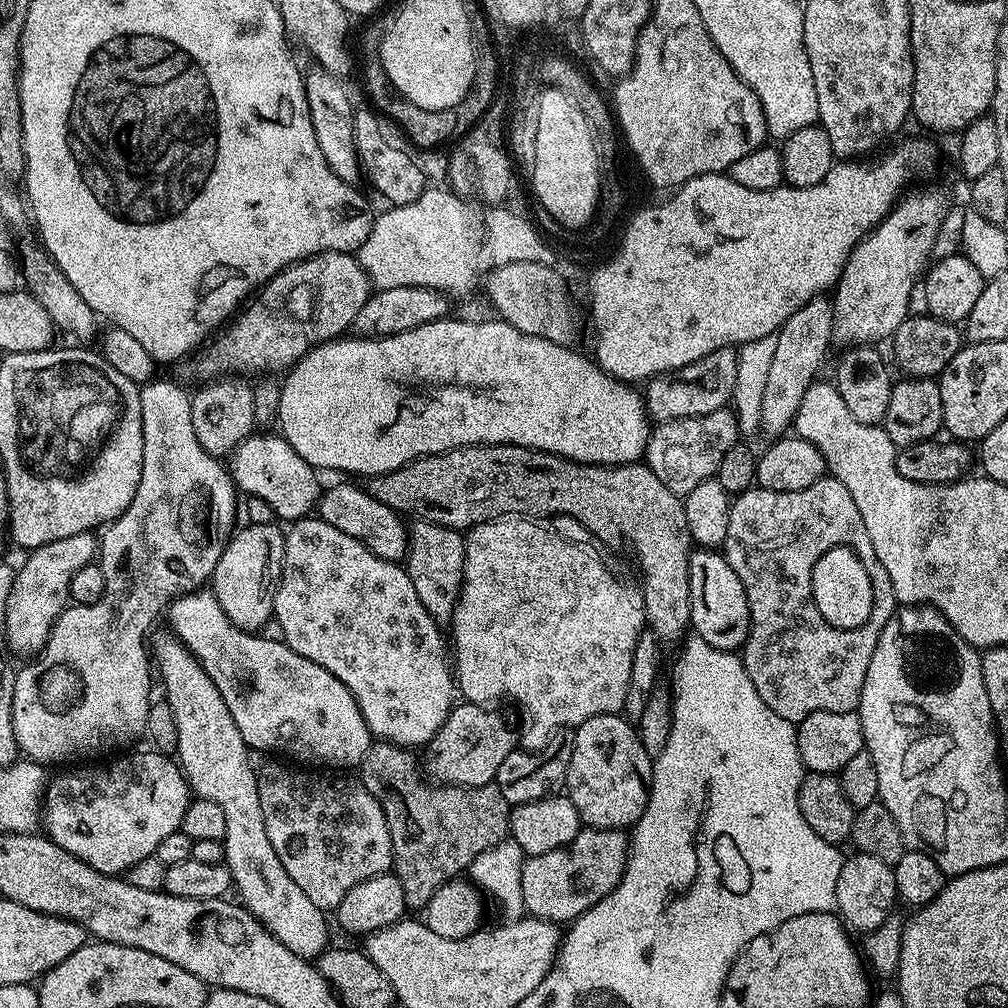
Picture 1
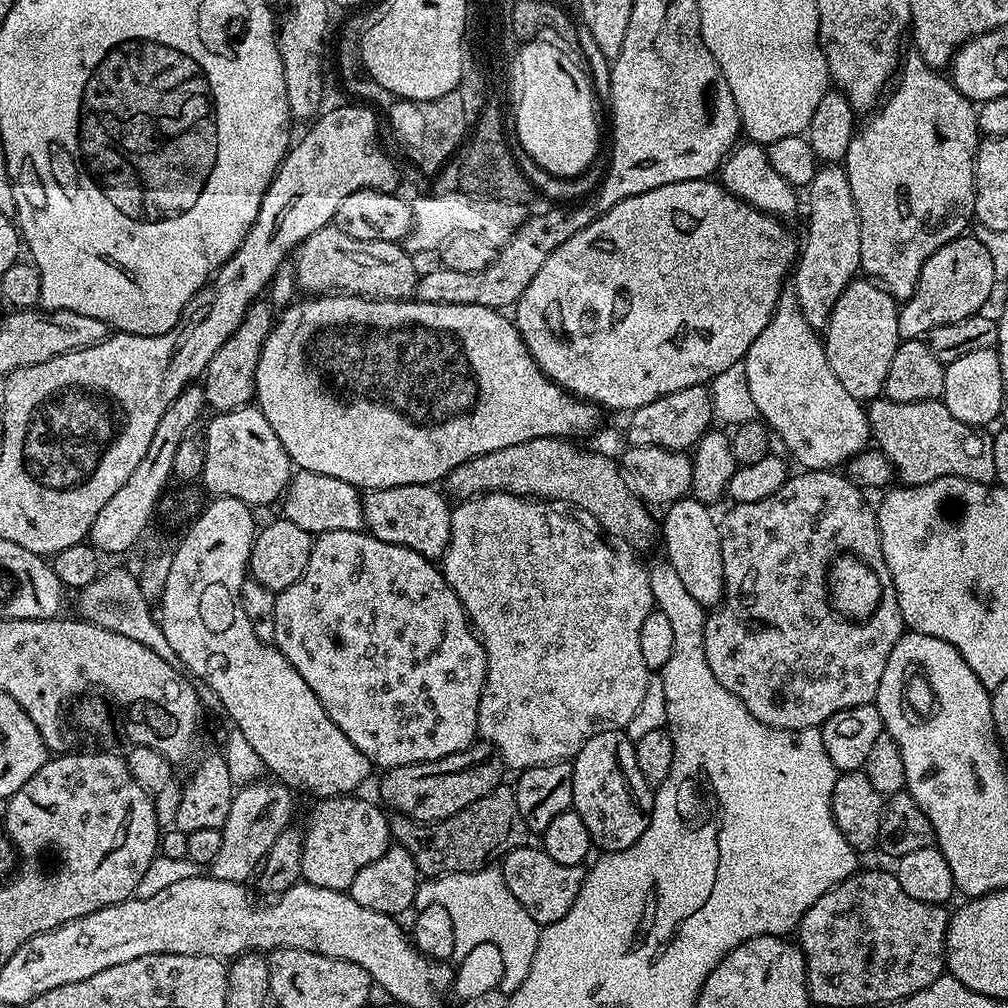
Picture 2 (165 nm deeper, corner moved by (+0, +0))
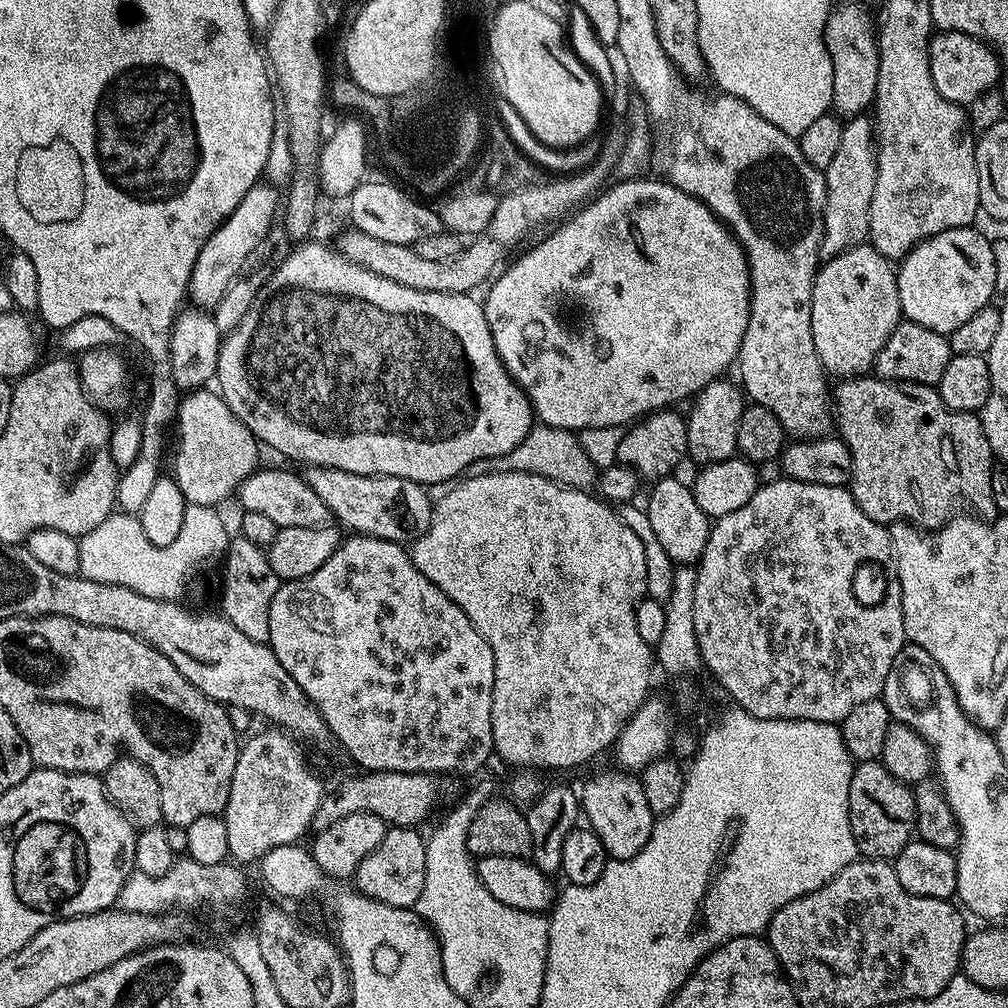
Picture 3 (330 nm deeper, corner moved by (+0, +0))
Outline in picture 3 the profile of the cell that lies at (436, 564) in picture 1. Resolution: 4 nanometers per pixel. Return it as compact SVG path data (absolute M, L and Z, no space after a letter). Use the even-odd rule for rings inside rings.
M312 466L307 471L303 478L310 490L314 490L314 494L326 502L329 513L335 519L337 516L345 529L352 528L348 530L353 533L377 536L380 540L415 542L430 526L434 500L428 497L429 489L423 484L397 476L363 476L337 468Z

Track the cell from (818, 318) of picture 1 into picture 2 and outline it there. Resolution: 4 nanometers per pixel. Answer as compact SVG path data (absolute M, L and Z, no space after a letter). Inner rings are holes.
M830 164L817 171L811 184L806 189L806 195L812 201L808 204L808 237L802 240L802 247L798 252L798 259L794 265L794 291L798 298L798 306L802 310L802 318L815 330L828 327L828 319L846 286L857 279L860 272L860 251L862 250L862 230L858 210L854 202L854 194L850 190L848 176L840 164Z

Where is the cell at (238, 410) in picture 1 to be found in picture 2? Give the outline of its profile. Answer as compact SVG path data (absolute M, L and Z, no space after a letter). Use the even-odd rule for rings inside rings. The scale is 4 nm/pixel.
M261 298L252 304L252 308L242 318L238 330L226 338L222 350L210 358L210 366L202 377L204 398L209 409L217 413L233 412L235 408L242 408L253 403L256 395L256 371L258 370L258 358L262 354L262 346L274 327L274 312L272 316L272 304L268 298Z

